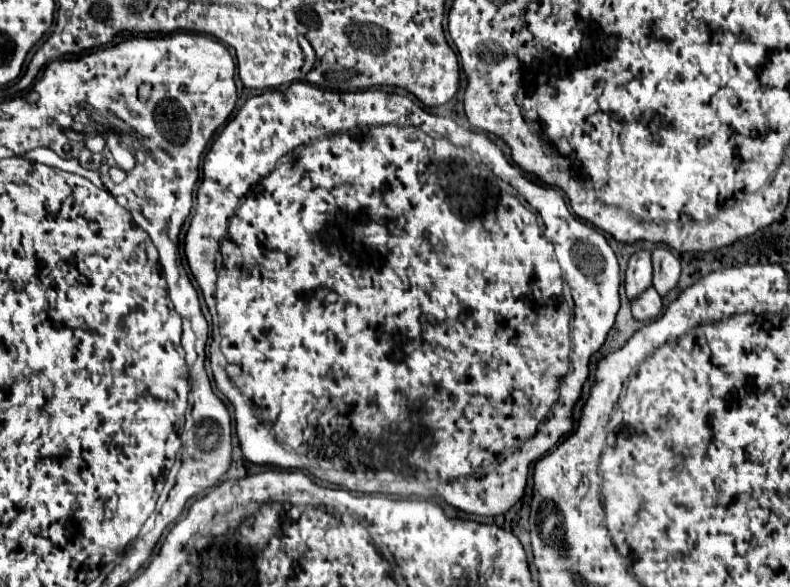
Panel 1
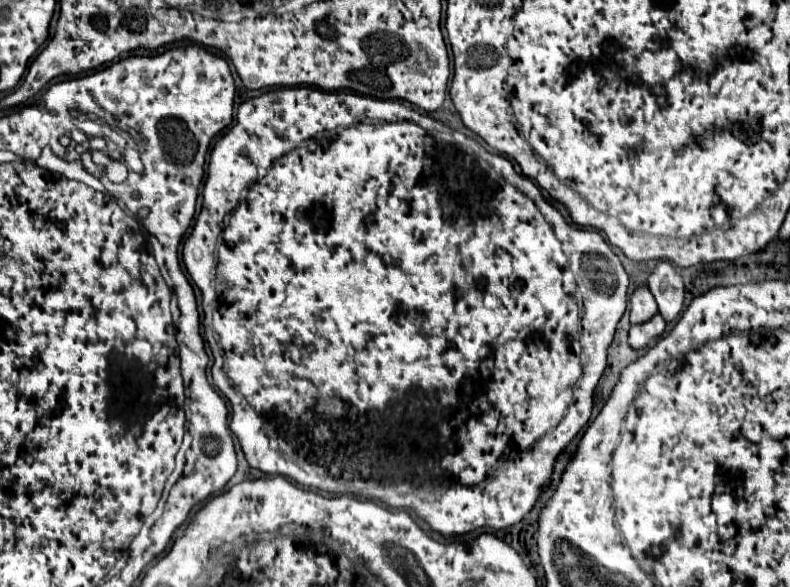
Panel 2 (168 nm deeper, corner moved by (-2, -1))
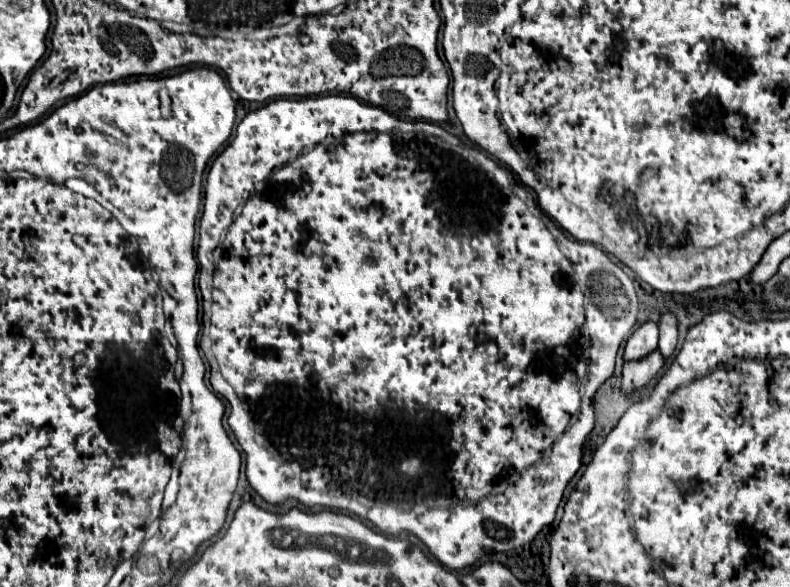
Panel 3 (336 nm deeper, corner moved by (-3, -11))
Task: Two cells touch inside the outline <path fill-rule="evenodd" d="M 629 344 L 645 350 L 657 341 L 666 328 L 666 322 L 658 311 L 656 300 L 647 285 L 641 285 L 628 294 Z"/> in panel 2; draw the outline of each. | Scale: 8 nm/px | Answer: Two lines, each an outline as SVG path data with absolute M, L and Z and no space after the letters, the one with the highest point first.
M641 285L628 294L628 313L631 325L646 322L658 311L656 300L647 285Z
M656 311L646 322L635 323L629 328L629 344L632 348L645 350L657 341L666 328L666 322L662 314Z

